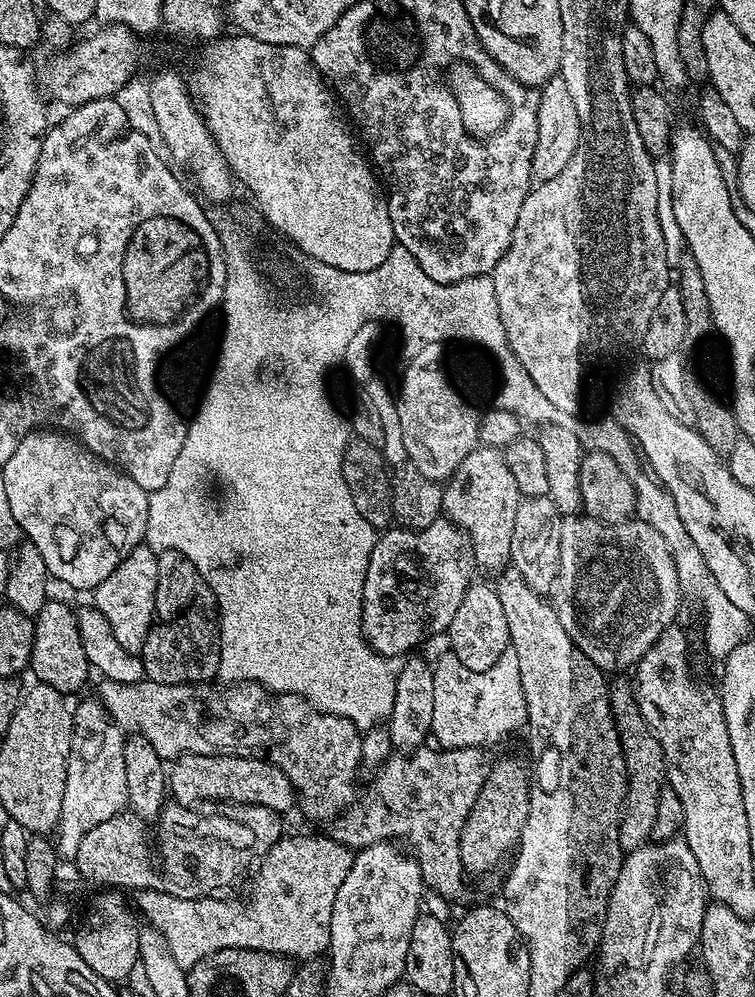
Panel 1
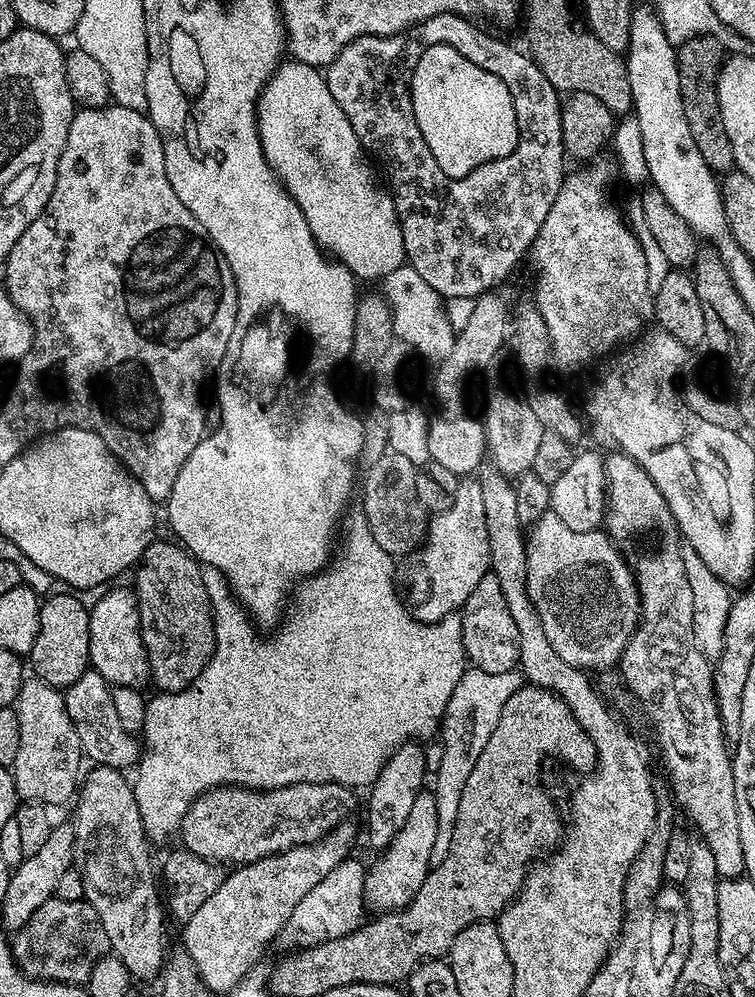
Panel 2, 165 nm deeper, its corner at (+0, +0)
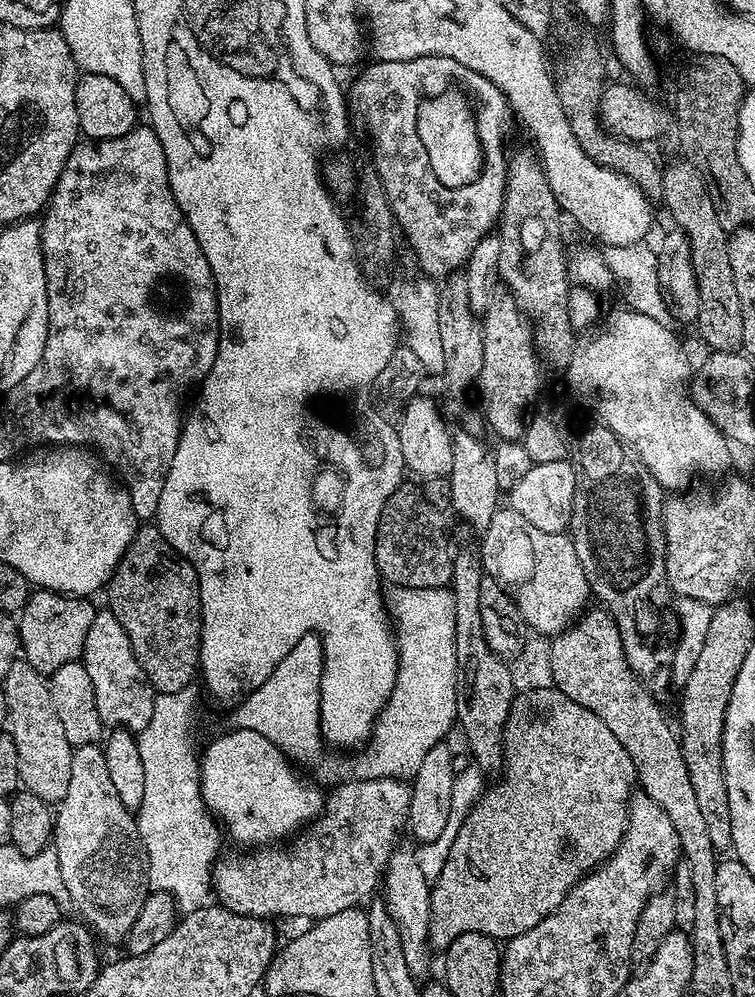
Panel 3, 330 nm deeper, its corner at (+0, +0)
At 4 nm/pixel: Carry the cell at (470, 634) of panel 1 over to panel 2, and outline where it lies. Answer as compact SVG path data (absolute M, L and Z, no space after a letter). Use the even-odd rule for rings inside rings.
M487 575L474 586L474 594L466 598L459 613L462 618L462 642L467 663L473 669L488 674L504 674L515 669L520 663L520 635L514 617L510 615L510 606L506 606L506 597L502 594L502 585L494 575Z

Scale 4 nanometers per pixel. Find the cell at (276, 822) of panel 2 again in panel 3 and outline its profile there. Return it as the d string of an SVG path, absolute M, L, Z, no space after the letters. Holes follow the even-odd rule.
M374 778L373 780L358 780L355 782L340 782L335 785L336 789L331 793L327 793L324 810L307 825L299 834L291 837L283 845L284 852L272 852L276 850L256 850L253 856L232 856L229 860L223 858L217 859L212 866L212 887L215 895L220 895L223 907L237 912L243 916L259 916L261 918L277 918L276 916L305 916L308 922L315 922L326 918L330 914L338 914L338 910L346 910L347 908L355 908L361 902L367 901L373 895L372 891L377 891L378 885L381 883L384 868L388 865L388 859L393 849L398 846L396 840L400 836L400 831L405 831L408 824L408 811L410 810L410 798L412 797L412 789L405 781L395 780L394 778Z

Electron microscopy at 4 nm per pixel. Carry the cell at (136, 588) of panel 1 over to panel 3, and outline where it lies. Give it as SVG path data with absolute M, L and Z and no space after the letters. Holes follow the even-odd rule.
M97 611L94 622L90 622L82 663L86 674L90 674L90 682L94 686L94 702L105 729L127 728L133 734L140 733L146 722L150 722L150 714L154 714L157 693L130 646L126 630L122 630L122 622L118 622L112 612Z

